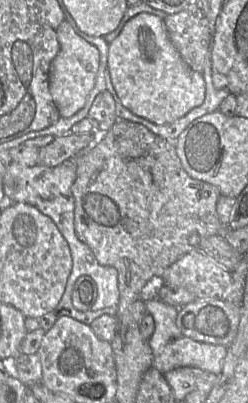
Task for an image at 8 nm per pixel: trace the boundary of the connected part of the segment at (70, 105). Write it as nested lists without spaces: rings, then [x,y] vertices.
[[[64,20],[57,28],[59,52],[50,67],[50,93],[61,117],[70,118],[81,110],[93,89],[100,64],[98,48],[80,37]]]

